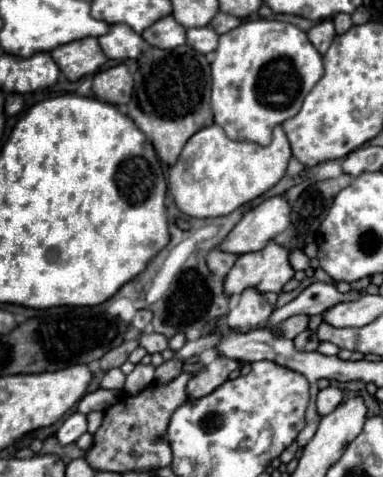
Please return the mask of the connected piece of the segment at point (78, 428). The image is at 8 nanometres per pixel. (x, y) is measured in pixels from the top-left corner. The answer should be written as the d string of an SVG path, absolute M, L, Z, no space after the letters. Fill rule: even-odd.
M71 413L59 427L57 439L61 445L69 445L69 443L75 443L85 431L87 431L87 415Z

